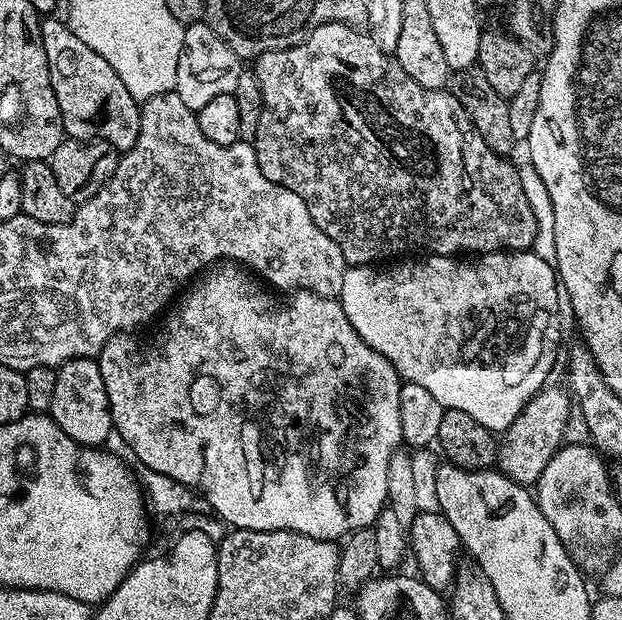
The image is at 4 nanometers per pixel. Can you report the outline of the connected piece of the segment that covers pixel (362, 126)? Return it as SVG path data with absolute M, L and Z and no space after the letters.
M323 24L315 28L298 46L274 50L273 52L263 52L263 54L257 56L254 61L254 73L261 87L262 102L264 103L261 110L261 118L258 120L257 134L254 141L258 166L262 170L262 174L266 174L266 178L270 178L270 182L278 182L282 186L286 186L286 190L294 190L294 194L298 194L298 198L302 198L302 202L306 202L306 210L310 210L310 218L314 218L314 226L318 226L318 230L322 230L322 234L326 234L326 238L333 240L338 246L338 250L342 250L342 258L344 259L345 265L370 264L376 266L381 262L388 262L393 258L400 258L405 254L415 253L412 252L415 248L424 248L420 250L434 256L456 256L457 254L483 254L486 252L502 252L505 250L522 252L531 249L535 245L532 243L536 240L536 212L532 209L532 204L528 201L527 194L524 193L524 184L520 181L520 172L511 164L511 159L499 156L494 150L490 150L490 146L486 146L482 134L478 134L478 130L470 122L470 118L466 114L462 102L458 102L458 98L454 98L451 91L418 86L418 82L414 82L414 78L410 78L410 74L406 74L406 70L402 70L402 66L396 60L395 55L383 52L373 42L372 37L368 35L367 31L361 30L359 27L351 24Z

